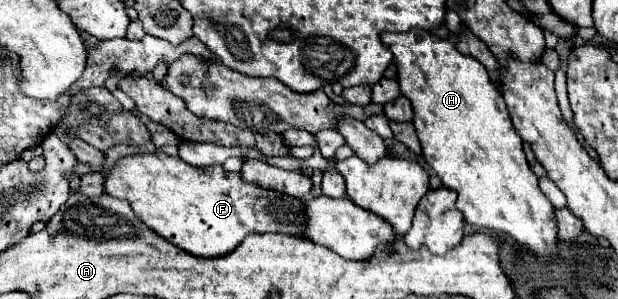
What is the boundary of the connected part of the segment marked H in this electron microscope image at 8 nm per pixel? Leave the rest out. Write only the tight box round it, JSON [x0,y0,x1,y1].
[381,29,557,257]

